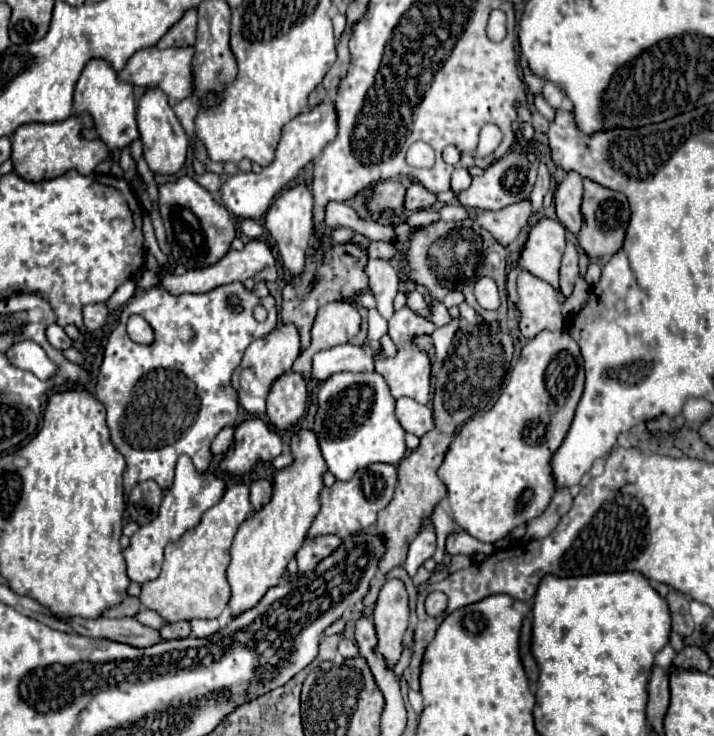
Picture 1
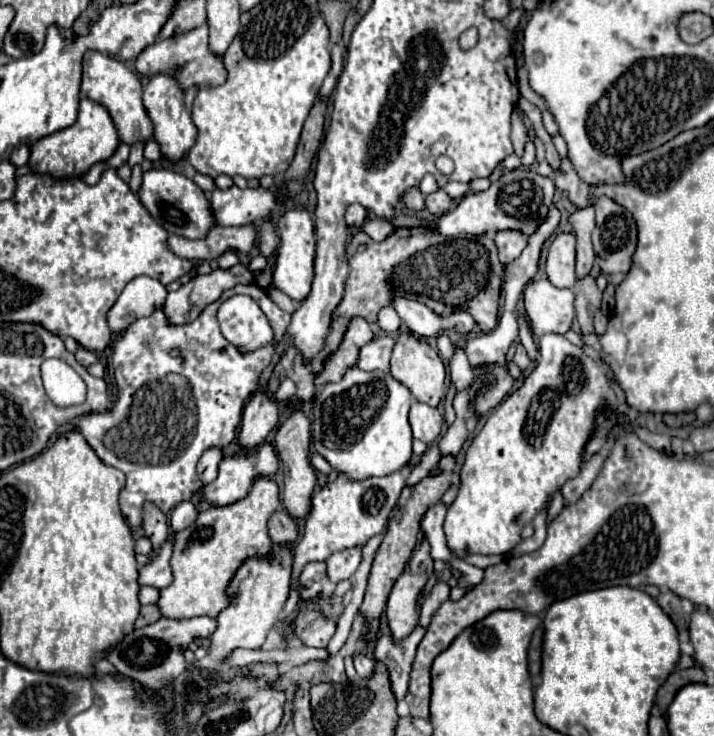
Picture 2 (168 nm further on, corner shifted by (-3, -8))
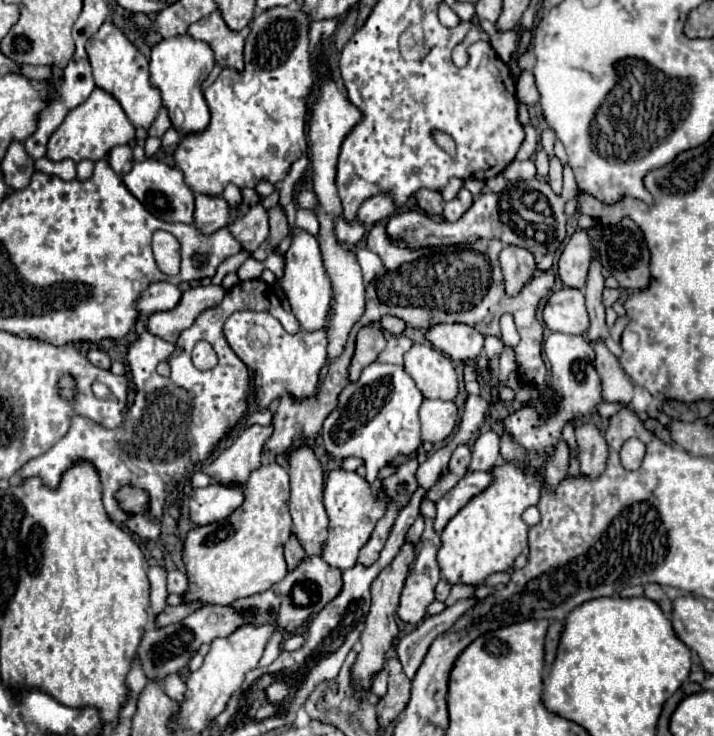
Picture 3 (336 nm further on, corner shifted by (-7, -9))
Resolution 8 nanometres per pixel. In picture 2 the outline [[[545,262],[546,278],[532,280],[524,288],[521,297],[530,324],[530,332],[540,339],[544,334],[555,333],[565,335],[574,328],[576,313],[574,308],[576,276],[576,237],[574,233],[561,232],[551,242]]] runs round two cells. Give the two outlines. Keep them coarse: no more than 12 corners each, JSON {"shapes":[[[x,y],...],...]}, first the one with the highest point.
{"shapes":[[[561,232],[551,242],[546,279],[575,290],[576,237]],[[549,279],[528,282],[521,297],[530,332],[574,328],[575,290]]]}

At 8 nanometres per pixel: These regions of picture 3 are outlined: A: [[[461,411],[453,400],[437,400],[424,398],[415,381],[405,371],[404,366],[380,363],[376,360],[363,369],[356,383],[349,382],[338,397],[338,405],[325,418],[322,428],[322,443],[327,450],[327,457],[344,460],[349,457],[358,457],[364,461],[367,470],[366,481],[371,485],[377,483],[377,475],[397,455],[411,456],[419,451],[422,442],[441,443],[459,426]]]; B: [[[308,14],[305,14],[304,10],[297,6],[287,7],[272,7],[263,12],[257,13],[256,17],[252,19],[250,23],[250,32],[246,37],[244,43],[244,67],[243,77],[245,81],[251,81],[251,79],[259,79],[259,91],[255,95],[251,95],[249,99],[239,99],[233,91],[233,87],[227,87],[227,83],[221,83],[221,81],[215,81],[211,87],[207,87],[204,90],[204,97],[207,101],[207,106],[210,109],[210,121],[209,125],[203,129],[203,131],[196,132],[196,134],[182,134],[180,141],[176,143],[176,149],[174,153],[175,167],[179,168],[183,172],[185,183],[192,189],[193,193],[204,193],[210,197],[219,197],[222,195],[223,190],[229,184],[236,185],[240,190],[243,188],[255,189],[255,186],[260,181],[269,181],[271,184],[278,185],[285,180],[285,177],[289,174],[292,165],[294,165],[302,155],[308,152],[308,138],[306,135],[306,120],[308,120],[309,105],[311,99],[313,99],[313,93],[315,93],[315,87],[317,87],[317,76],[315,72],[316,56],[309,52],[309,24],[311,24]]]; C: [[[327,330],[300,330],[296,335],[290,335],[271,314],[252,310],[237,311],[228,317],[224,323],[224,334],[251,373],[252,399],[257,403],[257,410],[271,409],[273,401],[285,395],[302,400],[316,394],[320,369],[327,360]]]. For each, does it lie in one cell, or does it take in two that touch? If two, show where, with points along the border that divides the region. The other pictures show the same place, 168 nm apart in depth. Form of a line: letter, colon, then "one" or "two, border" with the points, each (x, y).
A: two, border (424, 398), (418, 411), (419, 432), (422, 441)
B: one
C: one

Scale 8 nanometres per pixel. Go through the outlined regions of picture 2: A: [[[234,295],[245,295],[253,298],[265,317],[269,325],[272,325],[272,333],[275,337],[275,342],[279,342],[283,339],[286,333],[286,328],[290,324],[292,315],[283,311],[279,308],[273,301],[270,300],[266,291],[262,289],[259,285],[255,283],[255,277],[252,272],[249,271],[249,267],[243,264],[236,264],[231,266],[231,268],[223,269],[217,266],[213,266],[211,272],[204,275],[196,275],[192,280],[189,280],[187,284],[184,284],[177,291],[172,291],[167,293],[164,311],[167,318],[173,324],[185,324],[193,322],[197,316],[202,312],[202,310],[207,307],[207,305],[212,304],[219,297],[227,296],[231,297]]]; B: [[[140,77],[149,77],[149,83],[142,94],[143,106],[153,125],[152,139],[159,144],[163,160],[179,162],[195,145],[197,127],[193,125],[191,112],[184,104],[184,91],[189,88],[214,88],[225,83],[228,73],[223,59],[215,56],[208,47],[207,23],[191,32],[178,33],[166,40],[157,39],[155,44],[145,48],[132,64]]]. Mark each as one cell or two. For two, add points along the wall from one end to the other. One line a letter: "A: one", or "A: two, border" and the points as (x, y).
A: two, border (254, 282), (236, 284), (225, 295)
B: two, border (149, 77), (156, 73), (165, 72), (184, 90)

